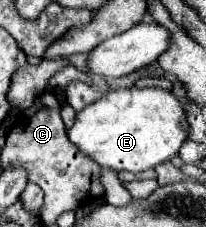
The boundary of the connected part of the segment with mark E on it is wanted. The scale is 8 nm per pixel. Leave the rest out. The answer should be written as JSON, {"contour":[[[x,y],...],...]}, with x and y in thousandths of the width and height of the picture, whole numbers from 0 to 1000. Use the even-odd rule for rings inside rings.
{"contour":[[[578,388],[529,396],[500,432],[374,493],[325,608],[500,740],[694,758],[859,678],[908,617],[908,573],[898,485],[830,405],[782,388]]]}

